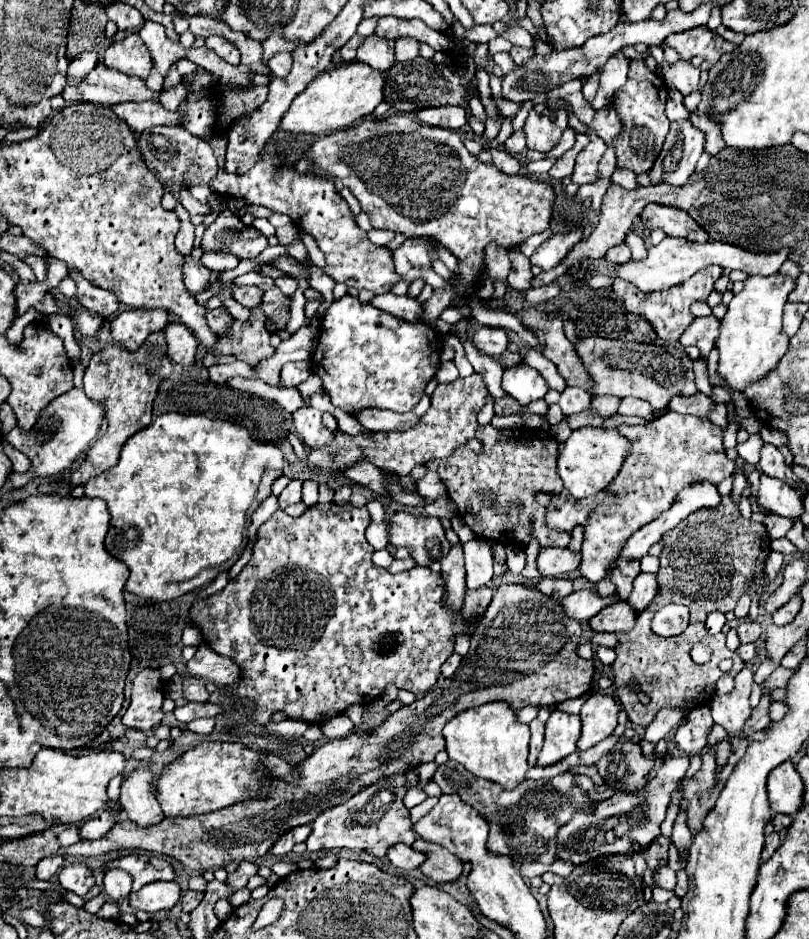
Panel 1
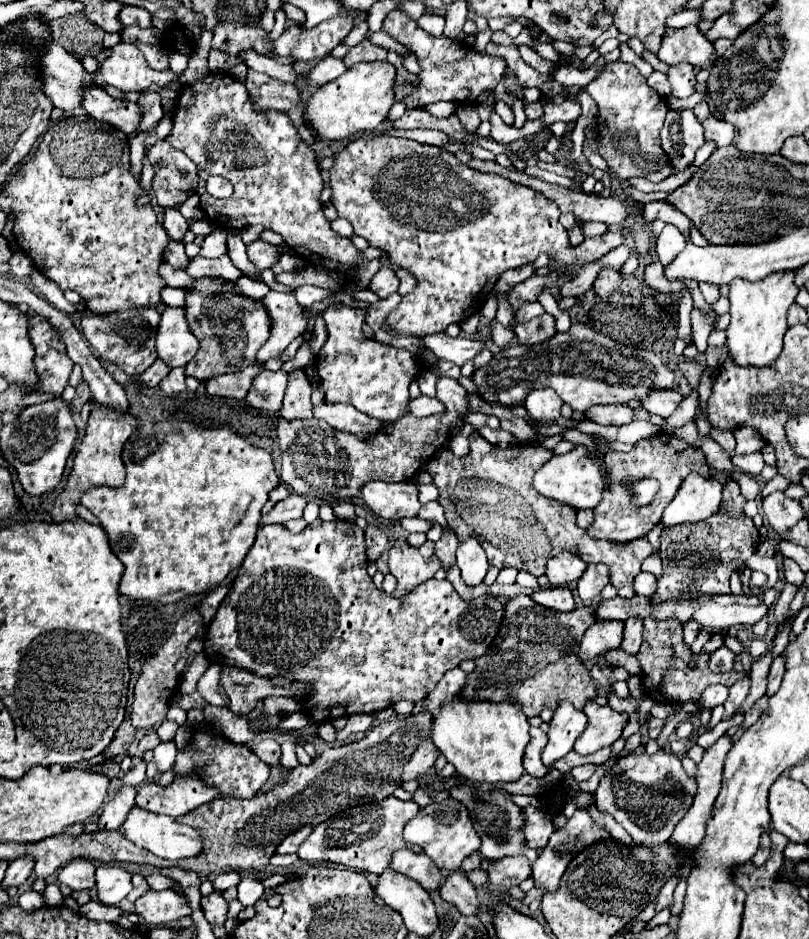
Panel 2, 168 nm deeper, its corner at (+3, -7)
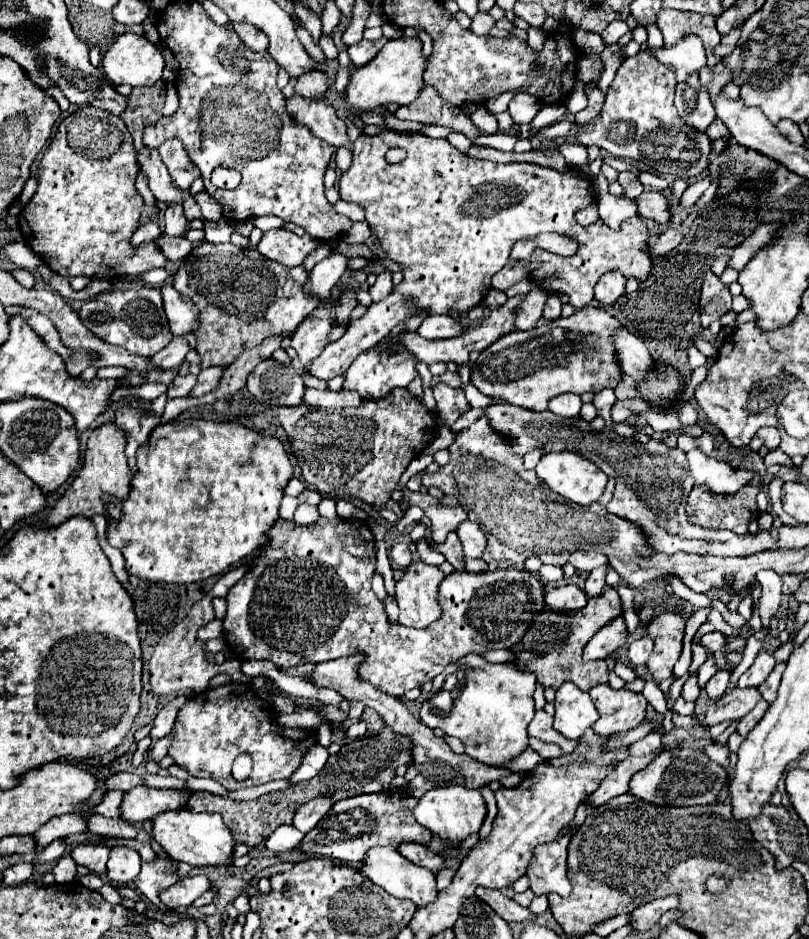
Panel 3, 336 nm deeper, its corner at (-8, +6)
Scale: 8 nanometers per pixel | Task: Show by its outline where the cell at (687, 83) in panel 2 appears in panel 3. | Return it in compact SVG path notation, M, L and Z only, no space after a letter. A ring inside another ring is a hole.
M686 35L680 43L676 43L676 47L656 49L654 55L660 63L676 73L676 79L680 83L688 81L692 73L700 71L706 65L706 51L696 35Z

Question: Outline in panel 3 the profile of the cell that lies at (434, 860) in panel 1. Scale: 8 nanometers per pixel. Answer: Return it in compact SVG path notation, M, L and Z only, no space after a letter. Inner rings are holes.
M476 887L476 897L488 903L502 919L506 921L526 921L532 917L530 909L520 907L514 899L504 895L500 889L488 889L488 887Z

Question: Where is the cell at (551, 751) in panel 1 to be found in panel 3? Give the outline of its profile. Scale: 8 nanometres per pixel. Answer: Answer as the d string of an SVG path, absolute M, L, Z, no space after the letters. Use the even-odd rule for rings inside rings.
M564 683L556 691L554 707L554 727L566 739L580 739L580 735L598 719L598 711L590 695L578 689L574 683Z

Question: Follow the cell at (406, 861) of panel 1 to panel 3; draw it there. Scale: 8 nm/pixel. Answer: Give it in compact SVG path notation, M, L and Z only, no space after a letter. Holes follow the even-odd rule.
M402 843L400 849L398 849L406 859L410 859L412 863L424 867L424 869L430 869L432 873L438 873L446 867L444 863L444 857L440 857L438 853L432 853L426 845L422 843Z

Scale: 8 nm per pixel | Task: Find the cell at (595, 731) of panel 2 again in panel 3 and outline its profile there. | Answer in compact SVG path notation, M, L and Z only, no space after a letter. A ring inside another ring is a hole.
M596 685L590 689L590 697L600 713L600 719L592 725L592 729L602 737L630 731L644 721L648 703L642 693L612 689L610 685Z

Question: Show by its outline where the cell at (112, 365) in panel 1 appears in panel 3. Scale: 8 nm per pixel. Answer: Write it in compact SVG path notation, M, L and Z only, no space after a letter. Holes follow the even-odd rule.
M106 421L100 427L96 427L88 439L88 447L84 453L84 467L80 469L80 473L76 475L72 485L66 489L66 493L56 501L54 509L48 515L48 523L60 525L74 515L84 515L90 519L96 513L106 515L106 517L114 517L114 519L120 517L120 513L108 513L108 507L100 501L100 495L112 493L120 499L124 499L128 495L132 471L130 471L128 457L126 457L124 449L126 449L126 435L114 421Z

